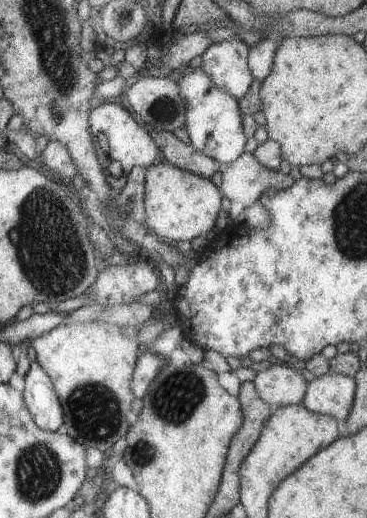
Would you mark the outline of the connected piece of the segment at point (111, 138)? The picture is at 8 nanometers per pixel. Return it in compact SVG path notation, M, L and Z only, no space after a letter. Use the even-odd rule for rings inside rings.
M108 102L95 106L89 112L88 122L95 153L102 165L105 181L109 184L110 188L119 191L125 185L128 173L132 170L132 167L148 167L164 160L160 149L150 136L151 133L141 128L141 126L133 120L129 112L122 108L121 105ZM109 161L118 161L120 163L121 175L113 177L113 175L109 173L109 170L107 170L107 163L109 163Z

